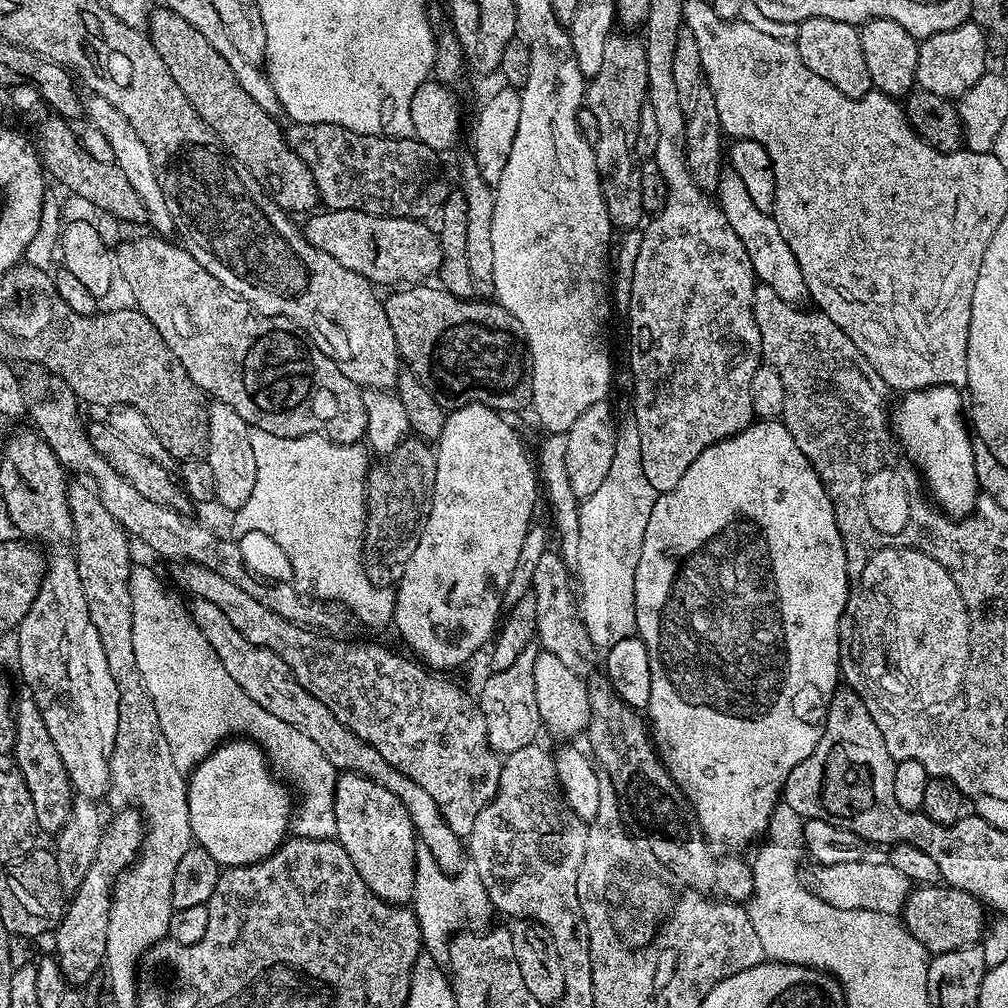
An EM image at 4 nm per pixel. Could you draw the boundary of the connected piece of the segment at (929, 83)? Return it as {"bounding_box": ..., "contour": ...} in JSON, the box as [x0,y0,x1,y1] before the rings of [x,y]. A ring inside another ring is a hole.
{"bounding_box":[916,22,990,101],"contour":[[[974,22],[958,26],[954,30],[942,30],[942,34],[934,34],[930,38],[919,41],[918,70],[916,83],[930,94],[938,94],[942,98],[955,101],[964,96],[978,78],[989,71],[988,56],[990,49],[984,32]]]}

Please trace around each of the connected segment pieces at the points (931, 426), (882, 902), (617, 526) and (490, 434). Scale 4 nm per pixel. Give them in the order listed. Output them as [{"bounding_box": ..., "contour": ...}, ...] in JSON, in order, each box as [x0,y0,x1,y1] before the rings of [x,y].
[{"bounding_box":[890,386,980,518],"contour":[[[950,386],[919,388],[917,392],[903,393],[899,399],[900,405],[897,406],[896,412],[894,408],[891,413],[890,423],[904,455],[916,465],[931,499],[940,511],[953,518],[969,516],[975,509],[980,484],[974,474],[973,437],[966,427],[966,400],[961,389]]]},{"bounding_box":[806,858,913,916],"contour":[[[861,858],[854,862],[840,862],[834,866],[826,866],[821,864],[813,867],[813,872],[806,876],[806,883],[818,898],[822,898],[822,902],[826,902],[832,906],[838,906],[838,910],[874,910],[878,914],[890,914],[895,916],[903,913],[906,898],[913,890],[913,882],[910,878],[906,878],[906,874],[902,874],[899,870],[894,870],[894,866],[890,866],[887,862],[875,864],[872,860]]]},{"bounding_box":[574,410,657,650],"contour":[[[625,410],[619,413],[618,427],[616,429],[616,445],[614,446],[614,460],[610,462],[610,470],[606,473],[606,478],[602,478],[602,486],[598,486],[598,490],[594,490],[594,494],[590,494],[586,499],[580,501],[580,513],[574,521],[576,528],[576,568],[574,564],[574,576],[578,581],[578,611],[584,622],[584,629],[588,632],[588,637],[592,639],[593,649],[606,650],[610,646],[614,646],[614,642],[618,642],[622,638],[633,635],[636,626],[636,607],[634,606],[634,574],[638,570],[638,558],[642,550],[642,538],[646,534],[646,522],[650,522],[650,510],[656,501],[657,492],[654,486],[650,486],[646,474],[642,474],[642,442],[638,438],[638,422],[636,414],[631,410]]]},{"bounding_box":[392,404,538,670],"contour":[[[467,404],[461,408],[451,409],[444,417],[444,425],[442,426],[442,434],[440,439],[435,441],[434,447],[436,450],[436,485],[434,486],[434,494],[432,495],[432,505],[428,511],[428,517],[424,523],[424,528],[420,531],[420,537],[418,538],[418,546],[414,546],[414,554],[410,554],[410,562],[406,562],[406,570],[402,570],[402,578],[400,579],[399,584],[395,585],[394,591],[396,593],[396,605],[394,606],[394,618],[392,619],[392,624],[396,632],[405,640],[406,643],[412,647],[411,655],[418,658],[421,665],[427,666],[432,670],[440,670],[436,668],[458,668],[462,664],[466,663],[480,647],[487,645],[489,641],[493,639],[494,633],[498,628],[498,621],[502,616],[502,609],[504,608],[504,591],[506,586],[510,582],[510,574],[514,574],[514,566],[518,563],[518,554],[522,550],[522,538],[526,538],[530,525],[533,523],[534,517],[532,517],[532,511],[536,508],[536,488],[538,492],[538,468],[534,463],[533,457],[532,460],[528,457],[528,452],[524,449],[524,444],[522,441],[516,437],[516,432],[507,424],[505,417],[499,412],[495,412],[493,408],[487,408],[481,404]]]}]

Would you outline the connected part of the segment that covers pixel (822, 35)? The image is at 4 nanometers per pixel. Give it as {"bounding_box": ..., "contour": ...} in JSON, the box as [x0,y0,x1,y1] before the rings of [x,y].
{"bounding_box":[794,18,873,100],"contour":[[[806,18],[800,21],[795,32],[794,43],[798,54],[802,54],[802,62],[806,62],[806,66],[814,70],[818,78],[826,78],[830,86],[834,86],[851,100],[862,98],[873,91],[870,70],[866,70],[866,57],[862,54],[860,30],[857,25],[838,22],[834,18]]]}

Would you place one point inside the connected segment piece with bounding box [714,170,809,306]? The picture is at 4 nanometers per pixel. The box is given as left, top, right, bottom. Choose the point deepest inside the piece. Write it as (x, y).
(774, 265)

